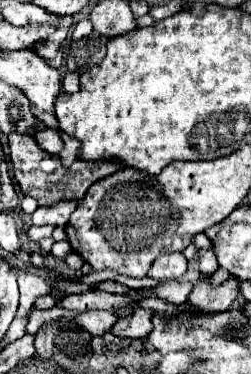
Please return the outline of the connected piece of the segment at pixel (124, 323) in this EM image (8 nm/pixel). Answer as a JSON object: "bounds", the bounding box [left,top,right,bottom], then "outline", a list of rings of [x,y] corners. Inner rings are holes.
{"bounds":[112,309,152,339],"outline":[[[136,309],[126,317],[118,317],[112,327],[112,333],[122,339],[144,339],[148,335],[148,329],[152,329],[150,317],[152,317],[152,311]]]}

